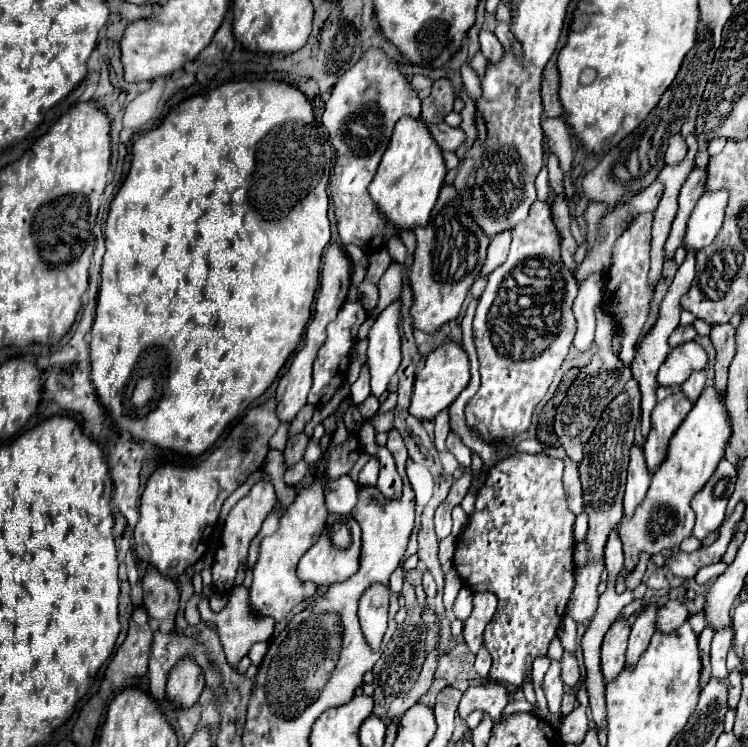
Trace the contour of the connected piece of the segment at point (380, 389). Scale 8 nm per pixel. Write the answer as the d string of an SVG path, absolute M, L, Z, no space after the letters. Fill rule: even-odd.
M401 300L391 302L369 330L367 366L371 372L371 394L381 396L387 390L389 378L401 364Z

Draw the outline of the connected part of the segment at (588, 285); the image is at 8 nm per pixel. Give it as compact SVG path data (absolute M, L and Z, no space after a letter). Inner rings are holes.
M591 274L579 284L579 294L573 302L573 314L577 320L577 332L573 346L577 352L585 352L593 344L595 332L595 310L603 298L603 274Z

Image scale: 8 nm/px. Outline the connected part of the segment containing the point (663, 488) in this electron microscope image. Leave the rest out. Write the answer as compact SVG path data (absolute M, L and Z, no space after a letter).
M707 386L693 410L683 420L681 428L675 432L669 444L669 452L665 462L653 474L653 482L645 500L637 506L633 518L623 518L619 524L619 536L623 540L625 550L625 568L617 580L617 592L623 592L623 578L629 574L633 564L639 560L639 552L657 554L663 550L677 548L685 538L693 534L695 512L691 512L691 498L703 490L703 484L713 476L719 460L725 456L725 446L731 438L729 416L725 408L725 400L715 386Z

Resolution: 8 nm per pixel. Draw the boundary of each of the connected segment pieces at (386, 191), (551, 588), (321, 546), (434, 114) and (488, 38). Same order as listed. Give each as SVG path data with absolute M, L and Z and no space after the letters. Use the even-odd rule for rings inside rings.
M403 116L395 124L389 148L383 154L377 176L369 186L369 194L379 206L379 210L385 212L383 216L389 222L393 222L397 228L411 230L413 226L427 224L429 214L437 202L439 190L443 186L445 174L447 168L445 168L443 150L439 148L439 144L435 144L429 128L415 118Z
M515 454L499 462L489 472L485 486L477 492L475 512L457 540L453 568L461 580L475 592L491 590L499 598L497 612L483 634L483 646L493 658L489 682L523 688L531 680L531 664L535 658L547 654L575 588L575 514L567 506L561 476L563 460L547 454Z
M331 516L321 538L303 554L303 558L299 560L299 566L297 566L297 576L301 580L309 580L309 582L315 582L315 584L325 584L325 586L331 586L335 582L343 582L347 580L349 576L353 576L357 570L359 570L359 548L361 548L361 528L359 524L353 520L353 518L345 518L345 516ZM341 524L345 524L353 536L353 542L347 546L347 548L337 548L331 540L335 528L339 528Z
M439 78L437 82L433 82L431 94L423 100L421 116L429 124L439 124L453 110L453 100L455 100L453 84L447 78Z
M481 30L481 32L479 32L479 42L481 42L481 52L483 52L483 56L487 58L487 62L489 62L489 64L499 64L505 50L503 50L501 42L495 38L495 34Z

